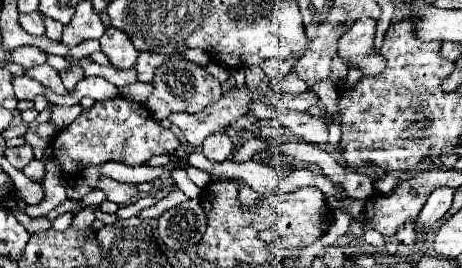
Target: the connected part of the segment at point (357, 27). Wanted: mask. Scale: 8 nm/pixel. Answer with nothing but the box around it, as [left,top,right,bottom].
[339,18,385,76]

